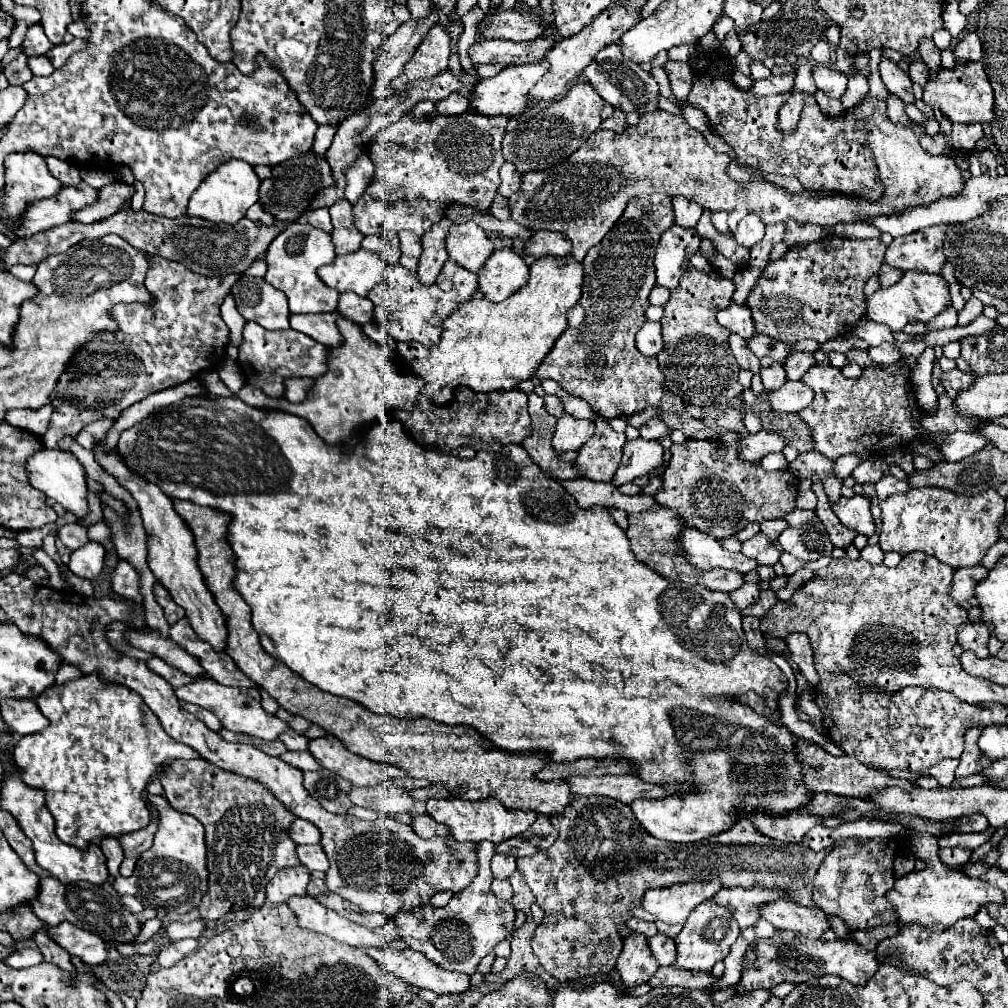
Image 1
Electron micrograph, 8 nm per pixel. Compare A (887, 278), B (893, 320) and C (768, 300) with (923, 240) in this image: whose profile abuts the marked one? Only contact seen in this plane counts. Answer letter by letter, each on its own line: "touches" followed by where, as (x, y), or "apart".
A: touches (893, 267)
B: touches (920, 271)
C: touches (883, 254)

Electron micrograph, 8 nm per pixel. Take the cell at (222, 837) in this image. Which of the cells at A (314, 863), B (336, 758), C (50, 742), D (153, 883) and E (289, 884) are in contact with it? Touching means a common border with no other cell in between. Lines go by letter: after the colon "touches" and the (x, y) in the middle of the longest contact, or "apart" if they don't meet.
A: touches (297, 855)
B: apart
C: touches (182, 760)
D: touches (204, 840)
E: touches (274, 875)

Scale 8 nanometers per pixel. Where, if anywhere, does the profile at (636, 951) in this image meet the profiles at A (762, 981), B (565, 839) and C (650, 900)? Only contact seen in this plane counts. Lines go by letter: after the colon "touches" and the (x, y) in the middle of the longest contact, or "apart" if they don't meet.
A: apart
B: touches (619, 952)
C: apart

